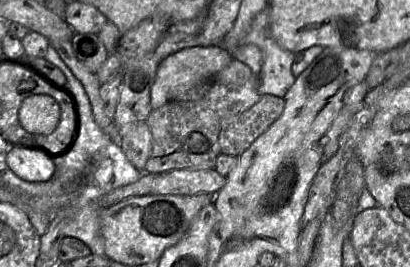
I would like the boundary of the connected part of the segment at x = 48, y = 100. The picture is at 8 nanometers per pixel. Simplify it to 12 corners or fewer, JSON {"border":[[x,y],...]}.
{"border":[[48,95],[26,98],[21,126],[33,135],[59,129],[61,110]]}

